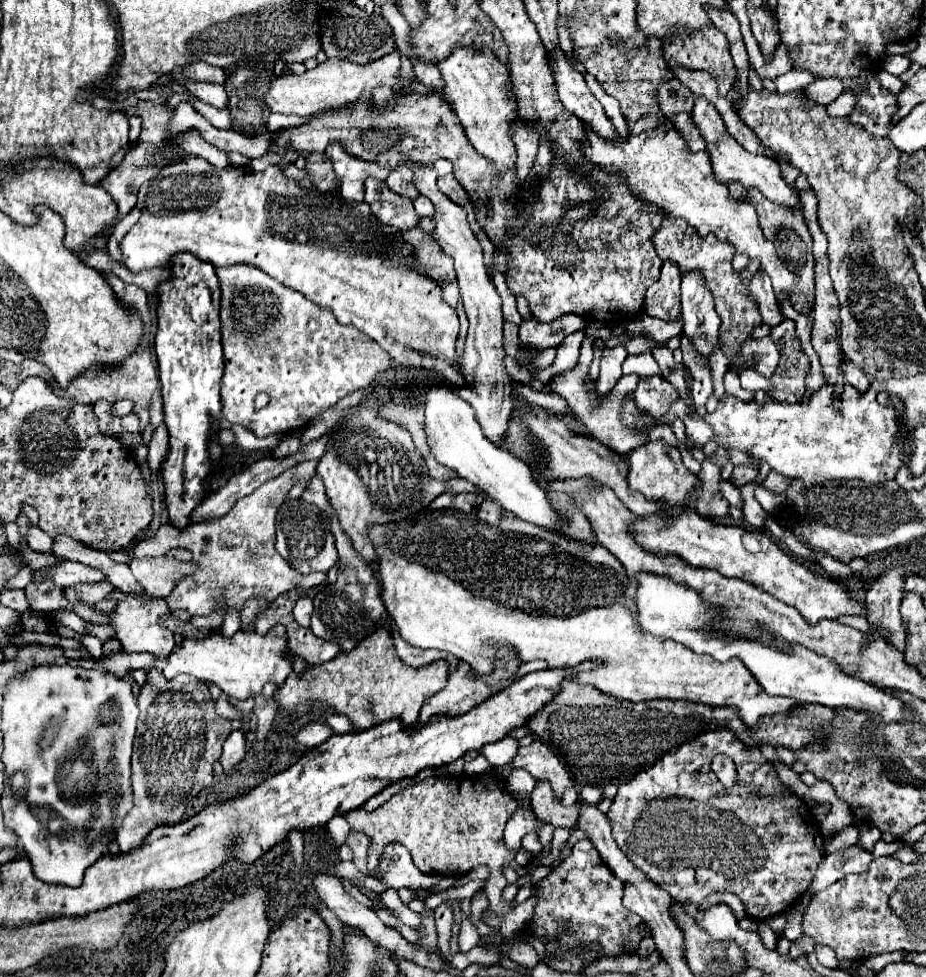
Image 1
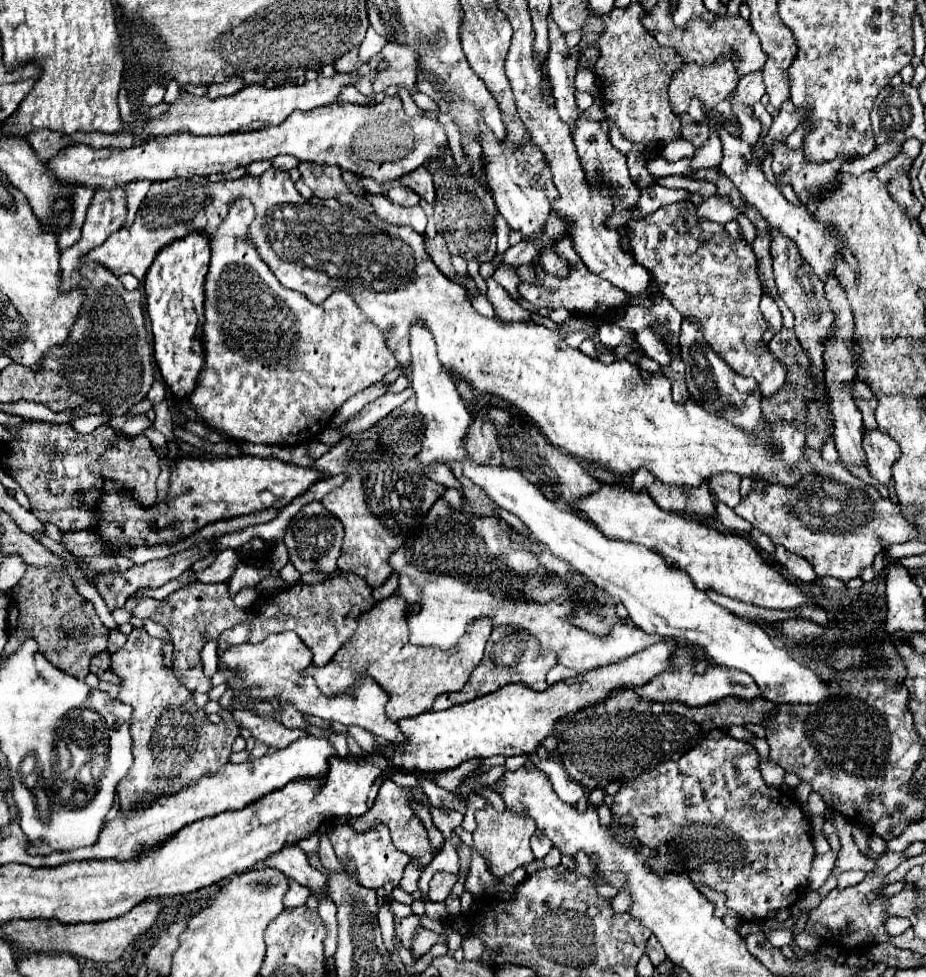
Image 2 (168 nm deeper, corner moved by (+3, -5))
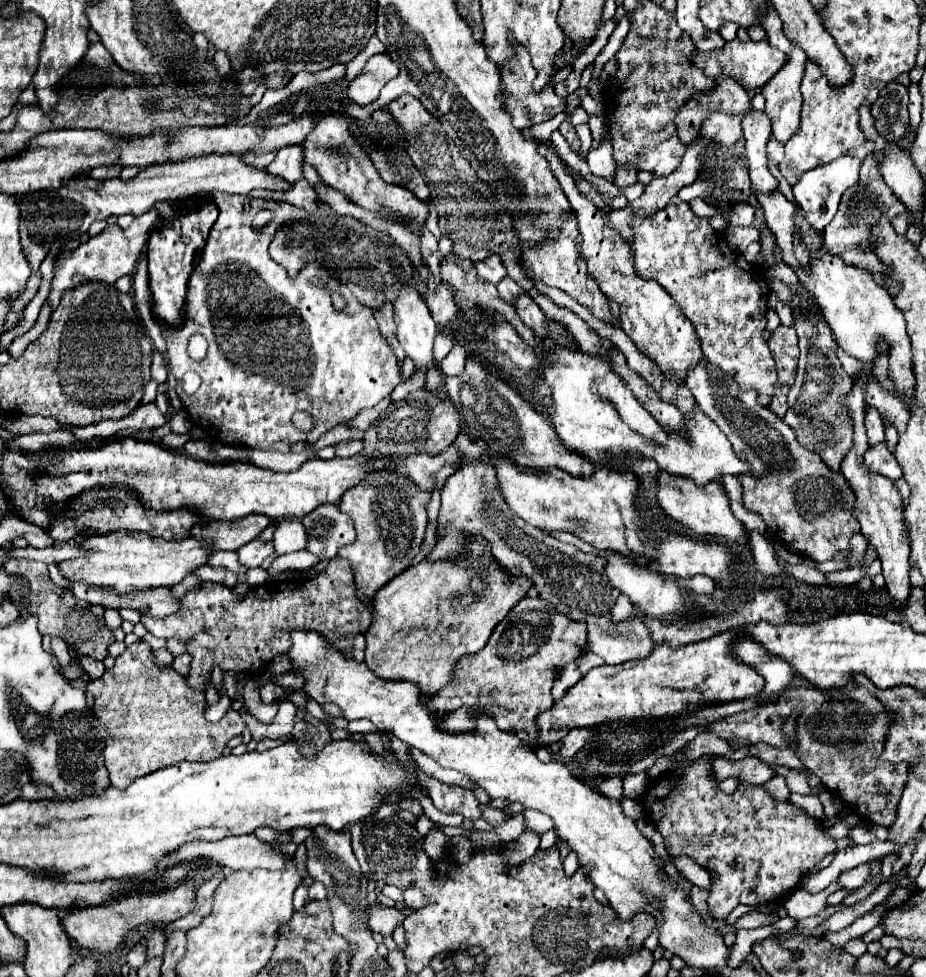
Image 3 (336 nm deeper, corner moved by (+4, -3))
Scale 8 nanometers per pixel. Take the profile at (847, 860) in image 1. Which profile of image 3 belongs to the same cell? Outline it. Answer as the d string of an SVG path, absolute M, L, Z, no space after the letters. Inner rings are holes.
M831 884L817 894L809 894L799 887L786 899L784 906L788 915L796 920L817 915L824 907L829 894L841 890L841 884Z

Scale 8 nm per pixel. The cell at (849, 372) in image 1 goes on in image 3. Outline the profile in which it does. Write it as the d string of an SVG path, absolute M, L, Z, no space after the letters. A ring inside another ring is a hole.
M867 406L867 416L865 416L865 428L867 428L867 438L869 438L869 444L877 444L883 440L883 422L881 422L881 416L879 412L873 408L873 406Z

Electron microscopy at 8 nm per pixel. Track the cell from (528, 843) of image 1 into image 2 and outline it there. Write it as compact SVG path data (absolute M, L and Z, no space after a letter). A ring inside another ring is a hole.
M536 830L530 842L532 842L532 852L534 852L534 858L536 860L544 858L552 850L552 844L550 844L550 840L546 840L546 834L544 832L538 832Z

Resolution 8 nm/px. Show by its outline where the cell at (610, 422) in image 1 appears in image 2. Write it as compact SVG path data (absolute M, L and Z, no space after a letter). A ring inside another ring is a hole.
M722 472L718 476L712 476L710 478L710 488L714 488L714 494L718 496L720 502L724 502L726 506L734 508L738 502L740 502L740 476L738 474L732 474L732 472Z

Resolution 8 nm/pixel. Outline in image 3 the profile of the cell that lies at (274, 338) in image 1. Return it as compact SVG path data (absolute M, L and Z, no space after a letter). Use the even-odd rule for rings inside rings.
M217 192L211 198L219 208L219 218L213 224L203 254L193 270L193 276L189 278L185 324L181 328L163 328L163 338L169 350L169 368L177 378L177 396L181 398L193 424L211 440L221 444L289 452L289 444L315 442L323 432L337 424L345 424L359 410L371 408L379 400L387 398L401 382L401 368L391 346L379 332L373 310L363 306L347 286L333 280L317 262L305 264L295 280L287 278L287 270L273 262L267 252L273 230L269 230L269 224L261 230L255 230L251 224L251 218L259 210L273 212L273 228L287 222L297 222L297 218L309 220L309 212L285 202L255 198L251 200L251 216L243 218L241 210L247 196ZM319 280L323 280L325 286L319 286ZM333 290L339 290L347 300L347 308L343 312L333 310ZM193 334L201 334L209 342L207 356L201 362L191 360L187 354L187 342ZM191 370L201 376L201 386L195 394L187 394L183 390L183 374ZM297 410L305 410L315 420L315 426L309 432L293 426L291 416Z

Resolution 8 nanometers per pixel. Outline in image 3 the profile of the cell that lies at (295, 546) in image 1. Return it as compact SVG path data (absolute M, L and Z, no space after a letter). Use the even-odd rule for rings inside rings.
M317 506L313 514L301 518L307 532L307 550L319 560L331 560L337 550L353 542L353 522L337 506Z

